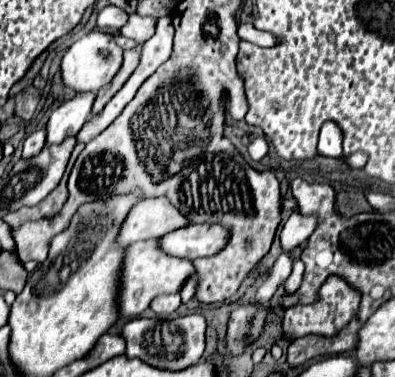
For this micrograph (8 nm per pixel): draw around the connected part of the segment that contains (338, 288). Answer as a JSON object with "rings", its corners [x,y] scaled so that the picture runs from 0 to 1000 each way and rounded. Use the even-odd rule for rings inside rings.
{"rings":[[[833,735],[823,745],[823,756],[808,772],[808,798],[797,809],[742,809],[722,825],[722,846],[716,846],[716,894],[722,899],[747,899],[747,894],[767,894],[767,889],[843,889],[858,883],[884,851],[889,841],[904,830],[909,820],[909,777],[899,767],[889,767],[863,735]]]}

